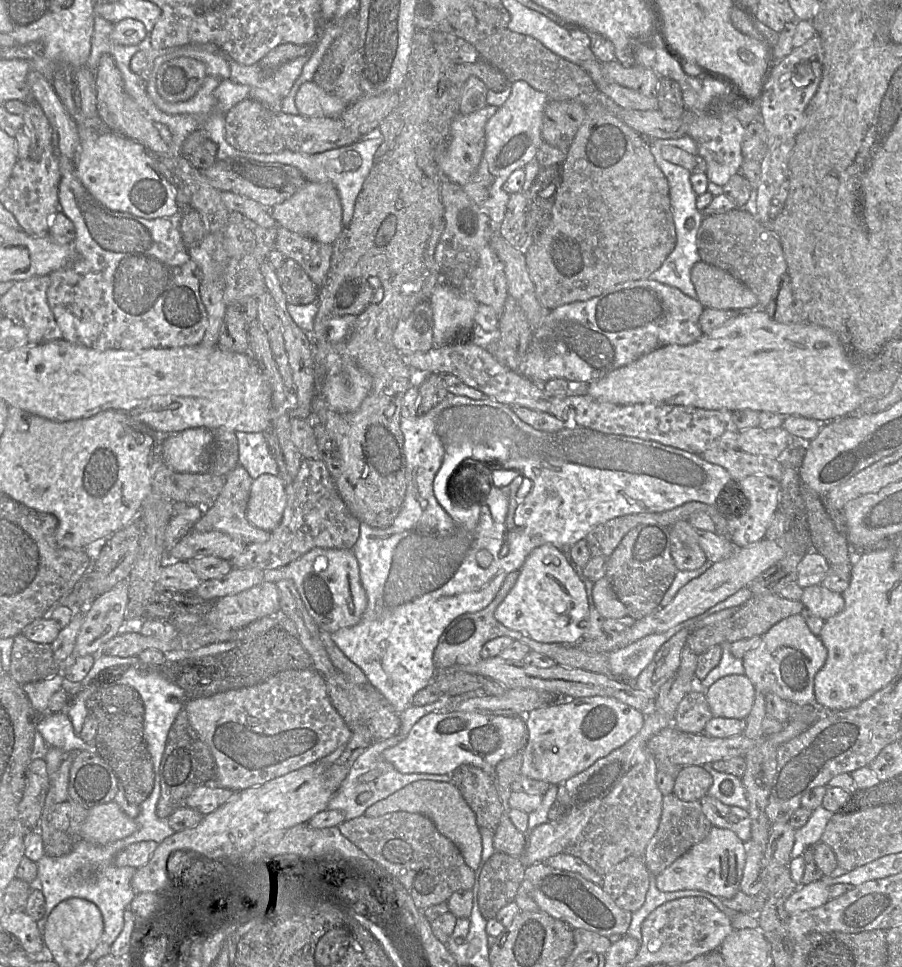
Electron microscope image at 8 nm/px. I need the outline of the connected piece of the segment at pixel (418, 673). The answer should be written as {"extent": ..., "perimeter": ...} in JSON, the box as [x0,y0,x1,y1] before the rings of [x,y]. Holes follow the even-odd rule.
{"extent":[331,393,734,713],"perimeter":[[[448,393],[446,398],[441,401],[438,405],[436,405],[434,408],[432,408],[430,411],[428,411],[425,414],[422,415],[416,415],[412,418],[401,418],[400,421],[400,428],[401,432],[403,434],[403,439],[404,439],[404,454],[406,456],[406,479],[407,479],[407,491],[406,491],[406,496],[404,499],[403,506],[401,508],[400,513],[394,520],[394,522],[386,527],[386,528],[374,528],[369,526],[366,523],[360,522],[360,535],[359,538],[353,548],[353,552],[357,558],[358,564],[359,564],[359,569],[360,569],[360,579],[361,583],[366,591],[367,595],[367,607],[366,610],[360,620],[360,622],[352,627],[348,628],[341,628],[338,631],[334,632],[331,634],[332,640],[337,644],[339,649],[345,654],[345,656],[353,662],[355,665],[357,665],[366,675],[368,681],[370,684],[385,698],[385,700],[390,704],[390,706],[393,708],[393,710],[396,713],[403,712],[405,709],[407,709],[411,704],[412,704],[412,699],[414,695],[424,687],[426,687],[428,684],[430,684],[433,681],[433,678],[436,674],[436,665],[434,663],[434,651],[435,648],[438,644],[439,638],[443,630],[446,628],[446,626],[455,618],[462,614],[466,613],[474,613],[478,612],[484,608],[486,608],[495,598],[496,594],[500,590],[500,588],[503,585],[504,580],[508,576],[509,573],[514,572],[514,571],[519,571],[521,567],[523,566],[525,560],[527,559],[528,555],[537,547],[542,546],[544,544],[553,544],[555,547],[561,549],[565,554],[568,553],[568,548],[577,543],[580,540],[583,540],[586,538],[588,533],[596,526],[603,524],[613,518],[619,517],[619,516],[624,516],[628,514],[638,514],[638,513],[657,513],[657,512],[665,512],[671,509],[674,509],[678,506],[681,506],[687,502],[701,502],[704,504],[708,505],[715,505],[717,502],[717,499],[722,492],[722,490],[729,485],[731,482],[734,480],[732,479],[730,473],[722,466],[710,463],[703,458],[700,457],[698,454],[690,453],[685,450],[675,448],[672,446],[667,446],[664,444],[661,444],[656,441],[652,440],[644,440],[641,438],[637,437],[630,437],[630,436],[624,436],[624,435],[615,435],[615,434],[606,434],[603,432],[599,432],[596,430],[592,430],[589,428],[585,427],[580,427],[577,426],[575,428],[568,428],[565,427],[557,432],[545,432],[545,431],[540,431],[532,426],[528,425],[527,423],[523,422],[512,410],[511,406],[500,403],[490,397],[485,397],[480,400],[474,400],[471,398],[468,398],[466,396],[461,396],[461,395],[453,395]],[[485,470],[488,470],[488,485],[489,485],[489,492],[487,495],[482,496],[481,498],[477,497],[475,494],[475,491],[477,490],[476,482],[478,480],[478,476],[486,473]],[[497,470],[507,470],[507,471],[518,471],[520,472],[521,475],[523,475],[525,478],[520,477],[517,475],[511,483],[505,487],[497,487],[494,485],[494,479],[495,476],[500,476],[500,472]],[[450,497],[452,500],[457,500],[455,504],[460,504],[460,507],[455,507],[450,505],[450,501],[446,498]]]}

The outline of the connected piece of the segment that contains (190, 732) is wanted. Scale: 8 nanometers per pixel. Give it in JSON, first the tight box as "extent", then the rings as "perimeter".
{"extent":[156,708,217,818],"perimeter":[[[182,708],[173,722],[162,756],[159,778],[160,797],[156,807],[159,818],[168,818],[176,809],[186,806],[188,796],[199,786],[215,785],[217,765],[210,748],[192,728],[186,710]]]}

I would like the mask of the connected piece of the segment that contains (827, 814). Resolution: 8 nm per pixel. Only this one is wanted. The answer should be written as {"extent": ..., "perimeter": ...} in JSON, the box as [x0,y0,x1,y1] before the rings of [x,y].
{"extent":[791,805,833,859],"perimeter":[[[823,805],[812,811],[806,825],[796,830],[791,859],[803,856],[808,846],[821,842],[825,827],[833,814],[832,811],[824,808]]]}

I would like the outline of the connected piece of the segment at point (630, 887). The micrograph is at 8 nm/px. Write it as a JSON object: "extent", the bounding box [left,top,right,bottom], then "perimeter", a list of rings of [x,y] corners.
{"extent":[601,856,650,913],"perimeter":[[[630,856],[604,876],[601,887],[615,904],[634,913],[642,907],[650,886],[650,872],[643,857]]]}

